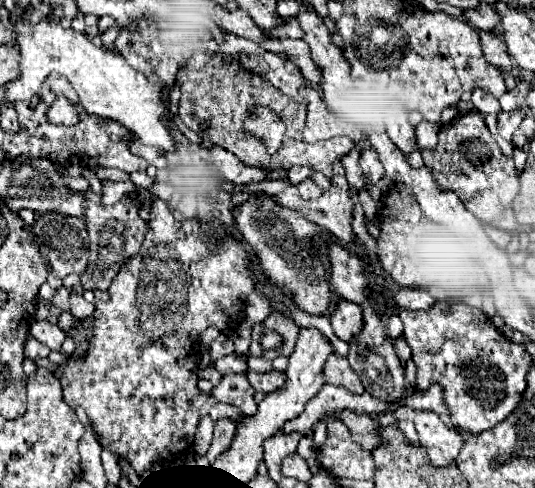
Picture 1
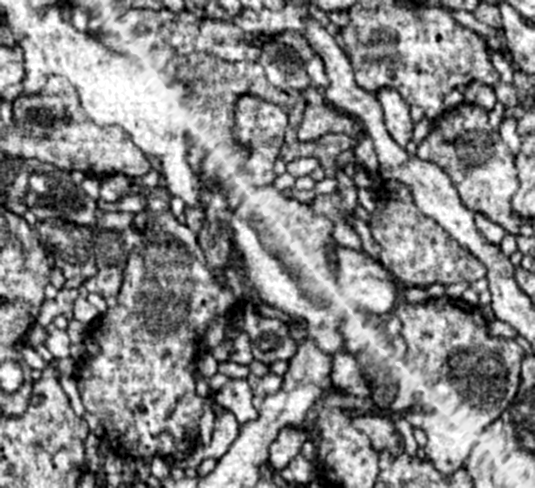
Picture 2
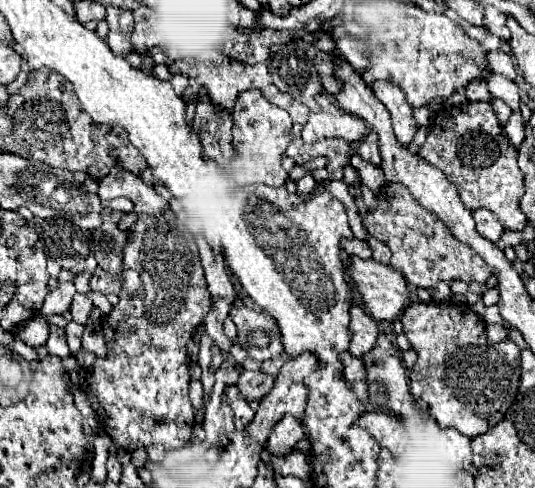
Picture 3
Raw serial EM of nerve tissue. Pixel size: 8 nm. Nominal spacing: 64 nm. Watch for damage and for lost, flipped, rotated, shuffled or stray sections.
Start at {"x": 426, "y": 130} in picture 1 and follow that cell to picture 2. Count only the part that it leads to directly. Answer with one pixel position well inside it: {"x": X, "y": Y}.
{"x": 423, "y": 129}

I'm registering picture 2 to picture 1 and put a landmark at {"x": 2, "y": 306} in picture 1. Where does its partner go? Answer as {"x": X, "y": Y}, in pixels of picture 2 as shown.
{"x": 5, "y": 309}

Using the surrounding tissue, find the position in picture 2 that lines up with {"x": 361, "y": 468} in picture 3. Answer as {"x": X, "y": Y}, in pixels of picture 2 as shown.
{"x": 364, "y": 471}

